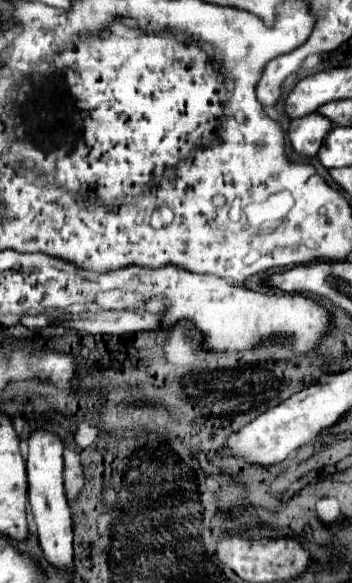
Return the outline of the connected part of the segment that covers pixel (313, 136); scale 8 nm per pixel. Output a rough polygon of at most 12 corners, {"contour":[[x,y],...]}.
{"contour":[[319,112],[295,118],[293,150],[315,156],[333,128]]}

